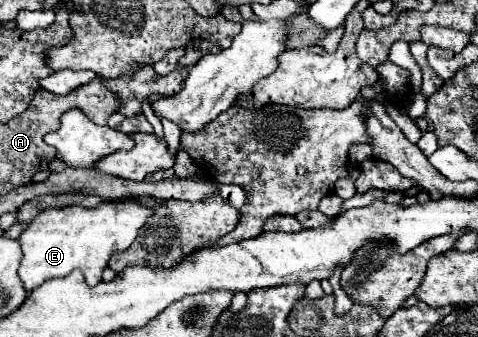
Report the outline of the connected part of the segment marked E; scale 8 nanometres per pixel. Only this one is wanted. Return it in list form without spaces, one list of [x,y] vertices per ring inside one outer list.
[[[106,201],[94,209],[72,205],[64,209],[40,211],[18,239],[24,253],[18,269],[24,289],[30,293],[42,281],[50,277],[66,277],[74,269],[82,271],[88,287],[98,285],[102,281],[102,271],[106,269],[110,257],[130,247],[130,243],[136,239],[140,227],[150,215],[152,209],[136,201]]]

